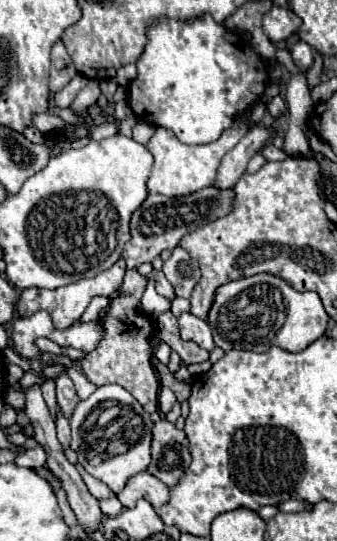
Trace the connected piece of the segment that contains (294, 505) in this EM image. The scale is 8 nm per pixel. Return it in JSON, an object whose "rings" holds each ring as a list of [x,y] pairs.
{"rings":[[[287,500],[287,502],[281,502],[277,508],[279,508],[281,512],[299,512],[299,510],[311,508],[311,504],[307,504],[305,500]]]}

